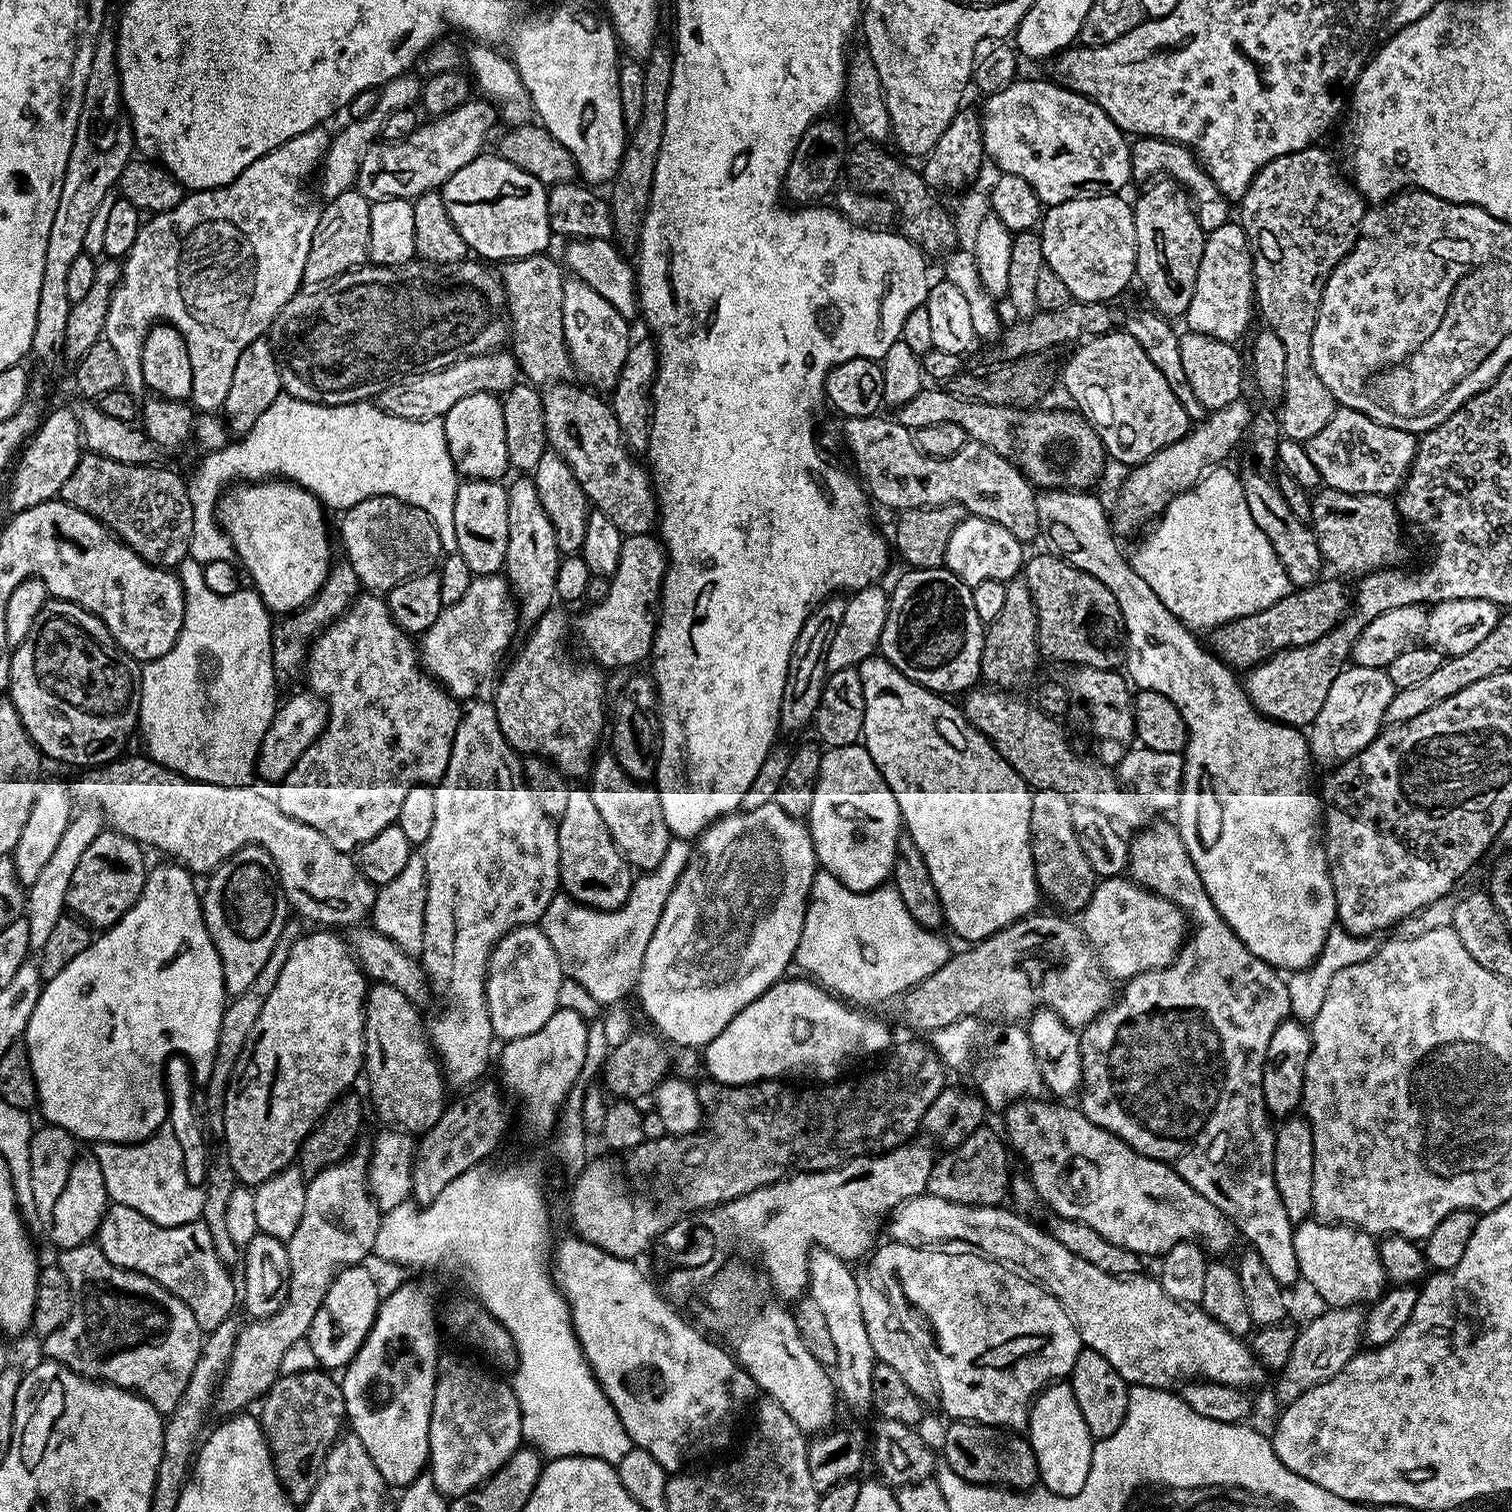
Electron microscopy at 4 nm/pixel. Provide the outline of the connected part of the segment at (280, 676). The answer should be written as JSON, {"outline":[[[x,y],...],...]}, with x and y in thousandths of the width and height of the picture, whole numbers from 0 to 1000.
{"outline":[[[229,372],[220,372],[217,376],[217,384],[212,388],[212,392],[205,399],[192,406],[188,406],[180,413],[180,440],[183,444],[183,450],[188,451],[192,447],[202,444],[204,429],[206,424],[214,417],[217,413],[225,409],[230,404],[233,397],[239,394],[239,387],[234,374]]]}

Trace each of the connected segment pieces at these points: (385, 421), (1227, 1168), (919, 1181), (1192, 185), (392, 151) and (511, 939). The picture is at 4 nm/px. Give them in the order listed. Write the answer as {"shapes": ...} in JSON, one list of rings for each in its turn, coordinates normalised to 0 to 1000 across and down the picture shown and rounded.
{"shapes":[[[[187,261],[173,271],[171,279],[155,294],[151,292],[147,296],[134,300],[132,308],[124,315],[124,329],[128,343],[128,351],[126,353],[124,368],[133,374],[139,372],[157,370],[155,361],[152,358],[146,345],[143,343],[143,335],[147,327],[146,320],[153,319],[172,319],[175,316],[185,316],[198,320],[199,323],[209,326],[215,337],[233,336],[245,328],[260,328],[282,337],[291,354],[291,362],[294,366],[301,365],[303,355],[300,353],[300,329],[303,322],[303,313],[299,307],[298,298],[295,295],[294,278],[269,278],[263,276],[260,272],[255,272],[251,267],[238,265],[236,267],[208,267],[200,263]]],[[[767,541],[765,545],[761,546],[757,550],[753,551],[750,554],[748,554],[746,559],[745,579],[755,587],[759,587],[761,589],[766,591],[769,594],[778,598],[783,604],[785,610],[787,612],[787,616],[785,617],[783,625],[780,627],[780,630],[778,632],[778,634],[774,638],[772,638],[770,640],[764,640],[760,643],[756,643],[745,649],[741,653],[743,653],[741,656],[740,654],[737,663],[731,667],[727,672],[724,672],[720,677],[717,678],[714,683],[714,699],[716,700],[716,722],[713,725],[713,732],[718,739],[721,739],[721,742],[724,742],[724,745],[726,745],[729,747],[737,750],[739,753],[745,755],[753,763],[772,770],[784,782],[790,784],[790,787],[792,790],[795,790],[795,792],[803,795],[803,798],[806,798],[806,800],[808,800],[808,803],[811,803],[815,806],[818,815],[822,819],[823,817],[828,822],[826,823],[827,827],[833,830],[835,835],[837,835],[837,840],[840,840],[840,843],[843,843],[843,848],[845,848],[847,851],[853,851],[852,849],[858,849],[860,847],[860,838],[858,837],[858,832],[856,829],[856,821],[854,821],[856,810],[851,803],[851,798],[848,798],[848,792],[845,792],[845,784],[843,782],[844,746],[843,745],[842,739],[836,730],[836,724],[835,724],[835,710],[836,710],[837,694],[840,692],[840,687],[843,687],[843,681],[845,681],[847,676],[853,674],[853,672],[852,649],[841,638],[830,632],[817,620],[816,615],[808,607],[808,604],[806,604],[803,597],[800,597],[800,591],[798,591],[798,586],[795,586],[795,581],[782,557],[780,547],[775,544],[772,545],[770,542],[772,542]]],[[[601,755],[600,757],[595,757],[593,759],[589,759],[588,762],[583,762],[581,765],[565,765],[563,767],[560,767],[559,770],[554,772],[547,772],[546,775],[527,775],[526,776],[519,777],[518,779],[514,779],[511,783],[505,783],[503,786],[496,787],[493,790],[489,791],[487,794],[482,794],[476,800],[476,804],[471,804],[468,807],[468,810],[474,815],[485,815],[487,817],[495,817],[495,820],[497,822],[499,827],[503,830],[504,835],[508,838],[507,841],[507,846],[509,847],[509,852],[511,855],[517,860],[526,861],[532,856],[534,851],[534,829],[536,826],[539,824],[541,825],[546,825],[546,827],[550,828],[556,833],[559,835],[564,835],[568,831],[573,831],[577,827],[578,822],[577,819],[579,817],[579,812],[583,810],[594,797],[598,796],[599,794],[604,792],[605,791],[610,791],[613,789],[614,780],[615,779],[615,774],[618,769],[618,762],[616,762],[611,757],[606,757],[606,755]]],[[[755,90],[749,92],[747,95],[749,99],[749,119],[762,120],[765,118],[772,118],[783,124],[787,128],[787,132],[791,138],[791,144],[798,155],[806,152],[806,149],[813,147],[812,133],[803,122],[803,118],[798,115],[798,112],[791,105],[790,101],[785,95],[780,95],[776,93],[769,93],[768,90]]],[[[310,65],[306,70],[278,81],[278,84],[274,86],[274,89],[271,89],[271,91],[247,95],[239,105],[237,126],[245,134],[248,134],[249,132],[273,133],[276,130],[293,125],[294,121],[300,115],[303,115],[303,112],[306,112],[308,107],[313,107],[313,104],[318,103],[319,98],[317,97],[319,97],[323,87],[328,81],[329,81],[329,69],[320,65],[315,65]]],[[[356,612],[341,614],[333,619],[329,624],[325,626],[325,630],[323,634],[323,648],[320,650],[326,686],[329,688],[335,689],[348,687],[348,684],[353,684],[358,681],[358,679],[364,676],[364,673],[370,666],[369,655],[372,655],[372,649],[374,647],[369,631]]]]}

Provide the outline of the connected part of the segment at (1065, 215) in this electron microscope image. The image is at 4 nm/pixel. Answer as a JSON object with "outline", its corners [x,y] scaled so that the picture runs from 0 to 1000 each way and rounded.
{"outline":[[[739,128],[714,130],[708,134],[694,136],[688,144],[687,155],[691,175],[704,187],[711,199],[736,199],[751,185],[752,155],[749,136],[743,131]]]}

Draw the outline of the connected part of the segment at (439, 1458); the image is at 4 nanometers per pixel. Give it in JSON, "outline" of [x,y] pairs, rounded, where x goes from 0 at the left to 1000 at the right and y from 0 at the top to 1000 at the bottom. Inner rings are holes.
{"outline":[[[292,896],[284,935],[283,967],[286,979],[294,991],[317,984],[345,957],[345,935],[341,919],[307,897]]]}

